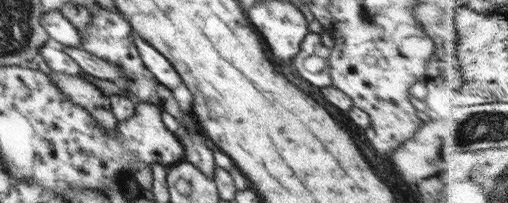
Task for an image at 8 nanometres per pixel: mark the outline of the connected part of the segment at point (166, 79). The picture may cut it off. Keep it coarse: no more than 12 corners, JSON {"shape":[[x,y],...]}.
{"shape":[[140,36],[136,47],[148,73],[174,90],[183,81],[170,61]]}

